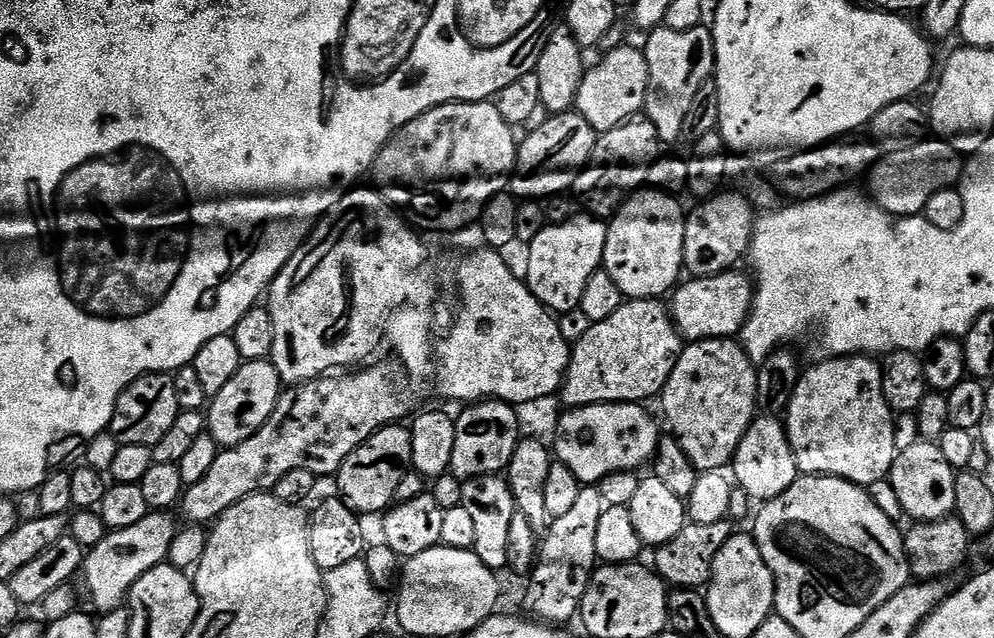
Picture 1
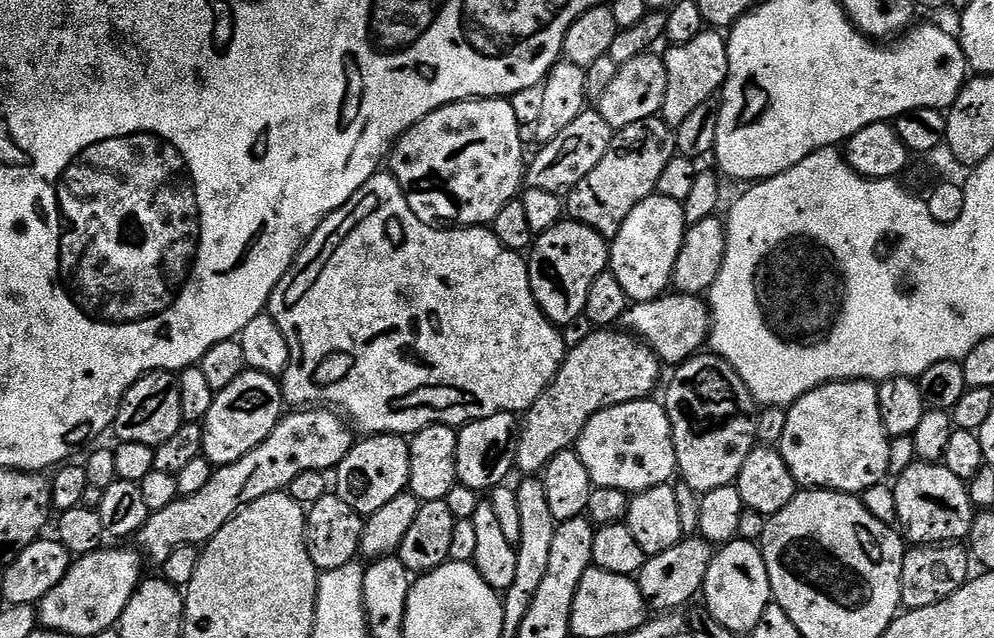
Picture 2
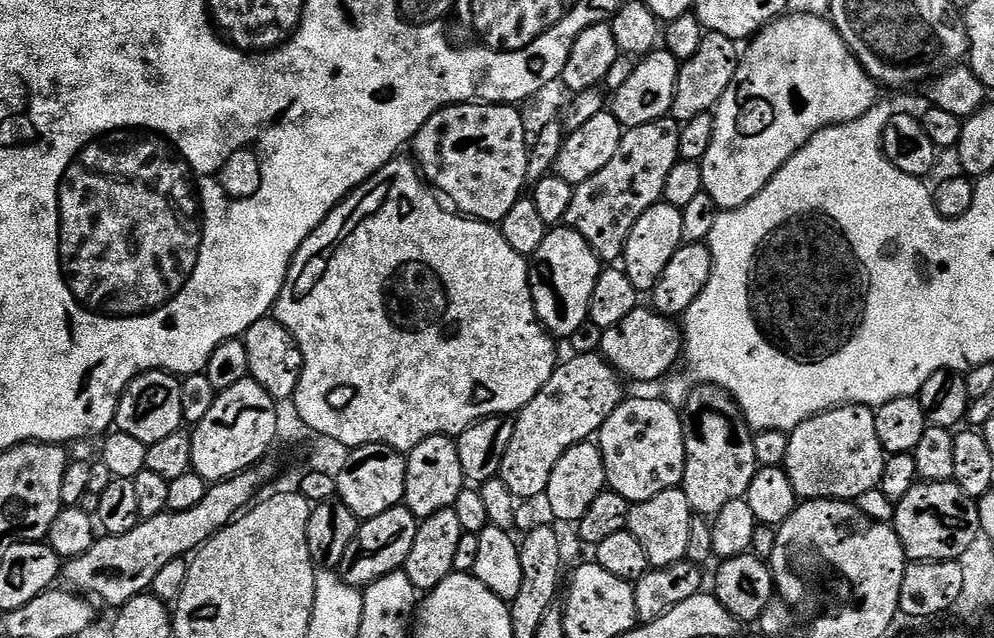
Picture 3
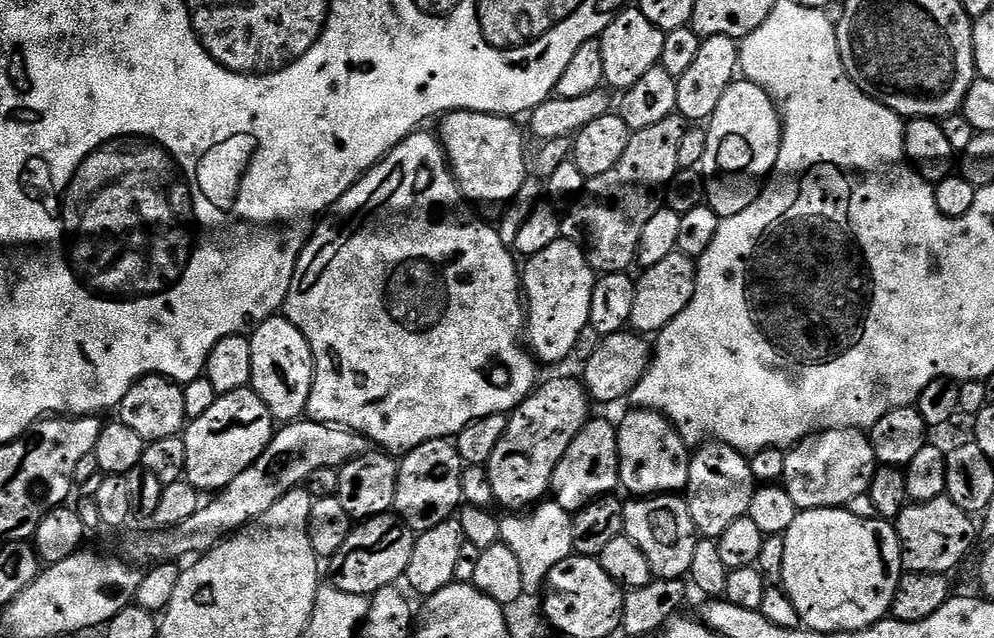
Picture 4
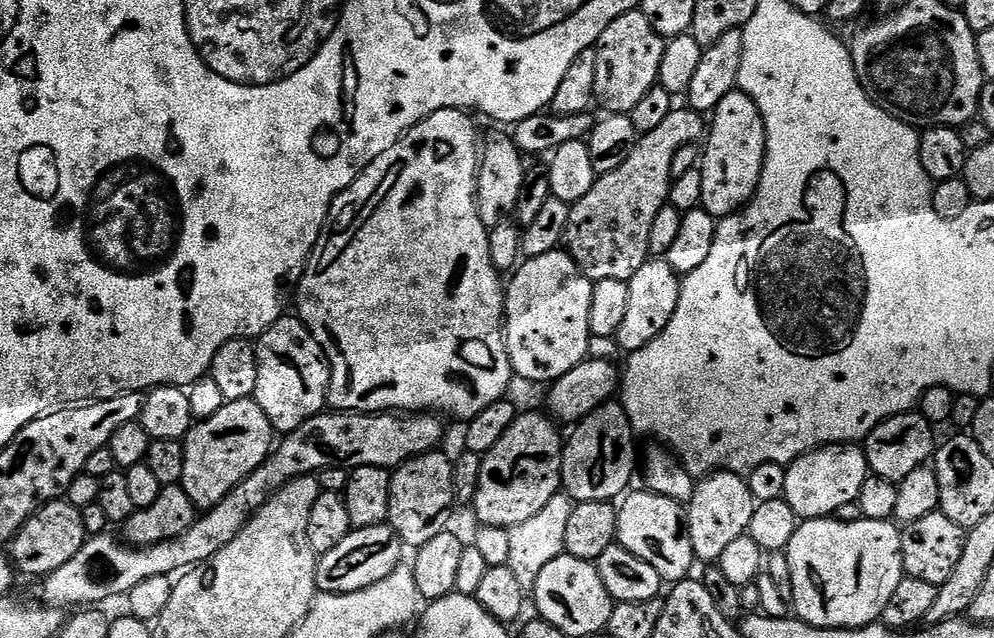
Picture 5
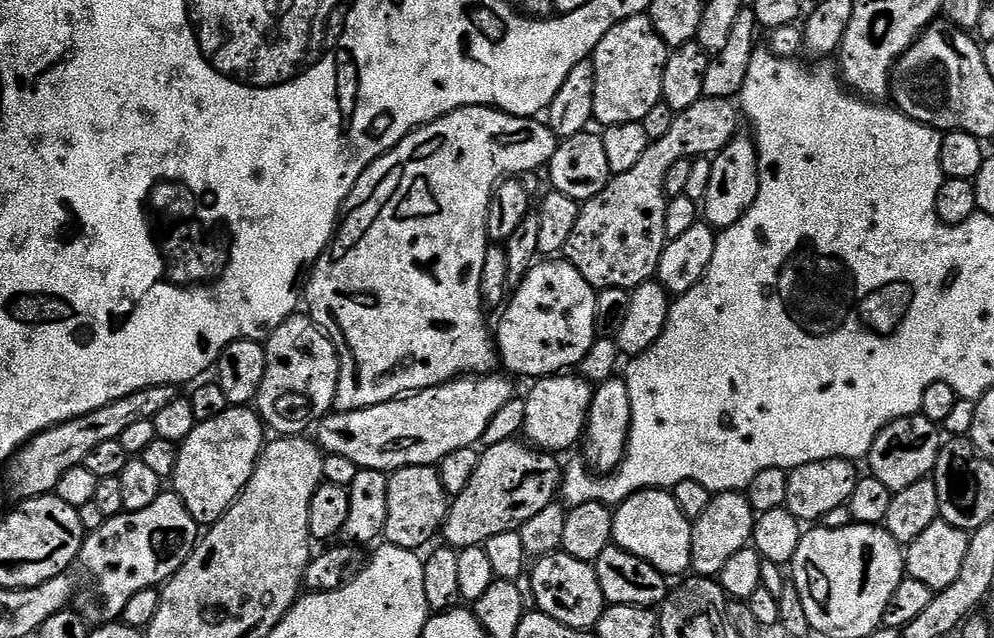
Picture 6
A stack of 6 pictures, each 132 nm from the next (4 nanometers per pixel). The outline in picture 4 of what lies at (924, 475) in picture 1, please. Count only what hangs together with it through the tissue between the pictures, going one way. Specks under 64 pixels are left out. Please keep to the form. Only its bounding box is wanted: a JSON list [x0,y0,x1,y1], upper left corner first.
[894,494,978,574]

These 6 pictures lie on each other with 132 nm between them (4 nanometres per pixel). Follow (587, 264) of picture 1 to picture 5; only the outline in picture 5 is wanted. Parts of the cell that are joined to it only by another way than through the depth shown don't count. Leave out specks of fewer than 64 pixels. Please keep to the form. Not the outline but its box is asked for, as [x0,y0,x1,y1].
[504,250,594,385]

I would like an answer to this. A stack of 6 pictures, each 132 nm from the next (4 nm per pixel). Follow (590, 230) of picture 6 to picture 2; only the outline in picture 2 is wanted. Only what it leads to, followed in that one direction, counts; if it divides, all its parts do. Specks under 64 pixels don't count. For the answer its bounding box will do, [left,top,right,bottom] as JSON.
[567,116,676,241]

